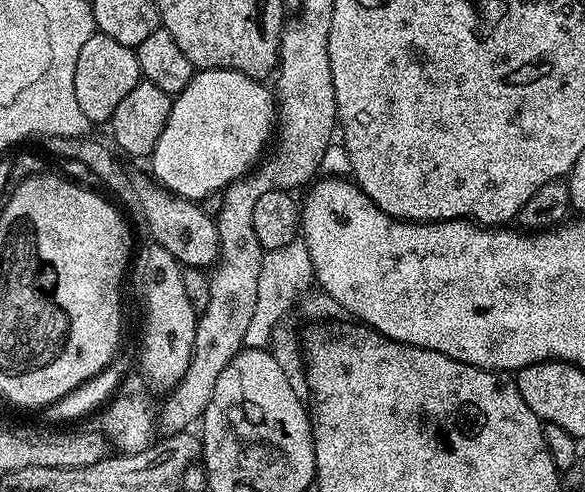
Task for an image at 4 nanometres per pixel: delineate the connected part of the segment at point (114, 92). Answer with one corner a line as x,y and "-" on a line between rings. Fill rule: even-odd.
94,32
88,43
80,47
80,55
76,55
76,103
80,103
80,111
84,111
92,123
109,122
124,95
128,95
128,91
132,91
140,80
143,80
143,75
138,66
137,52
129,45
116,43
116,39
103,33

